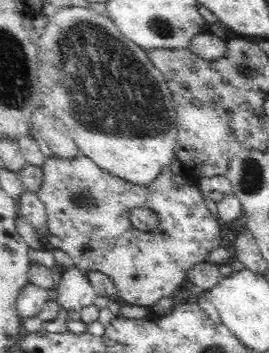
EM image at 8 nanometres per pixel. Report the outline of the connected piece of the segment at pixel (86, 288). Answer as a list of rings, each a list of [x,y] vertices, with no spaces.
[[[76,267],[65,270],[64,273],[58,275],[56,283],[57,299],[56,303],[63,310],[77,310],[80,312],[82,308],[93,305],[95,300],[95,291],[89,285],[89,281],[85,279],[83,271],[79,271]]]

